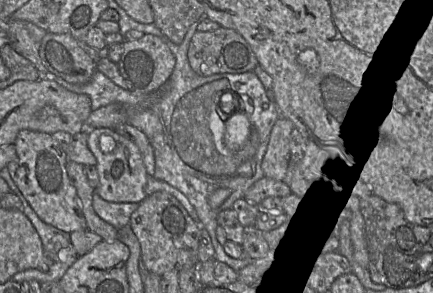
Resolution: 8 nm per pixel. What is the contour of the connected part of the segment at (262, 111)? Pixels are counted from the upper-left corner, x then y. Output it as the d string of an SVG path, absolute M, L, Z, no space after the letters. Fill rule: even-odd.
M197 20L189 27L180 44L168 40L154 23L146 24L144 29L137 30L162 38L176 59L174 70L160 89L155 102L151 101L153 95L142 95L127 90L127 83L120 74L118 65L104 54L98 57L97 70L84 85L68 83L55 75L42 77L49 77L71 92L90 95L92 111L107 105L123 107L124 121L144 132L153 147L153 176L175 187L189 199L197 212L199 225L206 229L211 237L215 259L238 272L253 267L257 261L235 259L227 255L216 236L217 216L220 211L232 208L236 200L244 198L245 192L264 177L262 161L272 128L280 113L271 92L265 89L253 71L200 76L192 70L188 60L188 48L192 37L199 31L200 22L201 20ZM219 188L229 189L230 195L220 208L212 209L208 198Z

